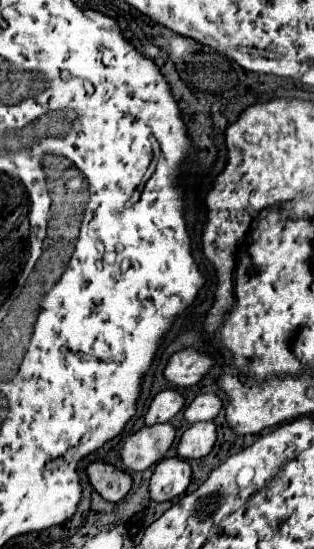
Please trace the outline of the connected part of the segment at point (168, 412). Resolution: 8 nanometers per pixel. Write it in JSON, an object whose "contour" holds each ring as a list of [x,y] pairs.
{"contour":[[[163,390],[153,398],[149,412],[145,416],[145,424],[151,426],[157,422],[169,422],[179,410],[183,410],[183,406],[185,398],[177,390]]]}

